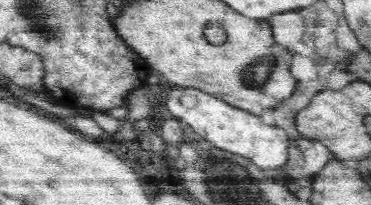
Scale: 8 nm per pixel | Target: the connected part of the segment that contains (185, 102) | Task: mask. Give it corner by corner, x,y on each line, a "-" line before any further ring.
182,86
172,87
168,93
166,106
177,120
186,122
201,139
212,142
216,148
224,148
226,152
234,152
244,159
265,170
278,170
288,162
289,138
284,129
276,125
266,125
261,116
236,108
211,93
204,94
194,88

